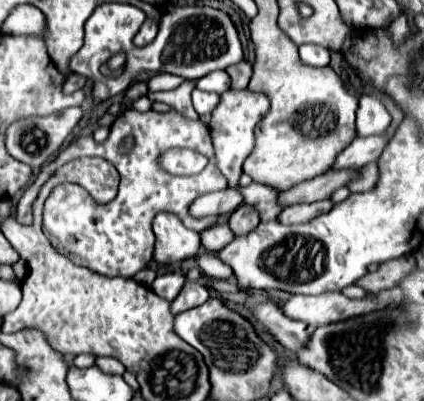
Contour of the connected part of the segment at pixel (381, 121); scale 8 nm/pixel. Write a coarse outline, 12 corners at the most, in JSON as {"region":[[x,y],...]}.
{"region":[[359,99],[357,137],[381,135],[391,123],[385,105]]}

